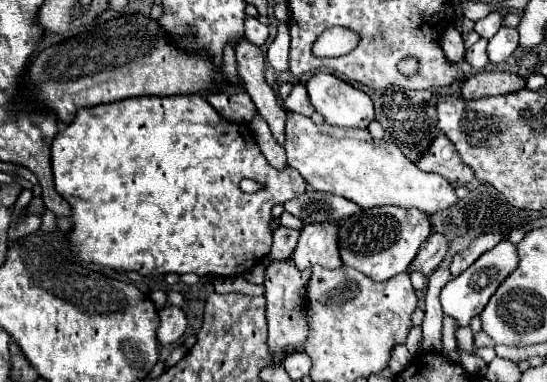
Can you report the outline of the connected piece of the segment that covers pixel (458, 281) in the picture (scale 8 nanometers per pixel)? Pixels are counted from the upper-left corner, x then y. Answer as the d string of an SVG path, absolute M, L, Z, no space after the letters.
M502 239L494 249L486 251L472 267L468 267L462 275L454 277L452 281L448 281L440 293L440 305L444 315L452 317L456 321L458 327L466 327L470 325L472 317L480 315L482 309L486 307L488 299L492 297L492 293L498 289L498 285L516 269L518 263L518 255L516 255L516 245L512 245L510 241Z

